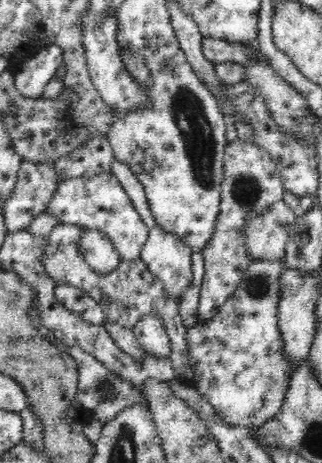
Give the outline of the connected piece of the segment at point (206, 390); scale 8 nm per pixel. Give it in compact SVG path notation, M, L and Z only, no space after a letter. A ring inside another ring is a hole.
M285 259L280 261L252 262L244 273L238 289L224 302L218 310L218 315L204 324L187 327L186 345L189 353L193 381L184 381L195 386L214 408L216 415L230 427L261 426L266 421L275 418L285 402L289 388L291 369L289 361L283 354L283 343L278 329L279 279L281 273L288 268Z

